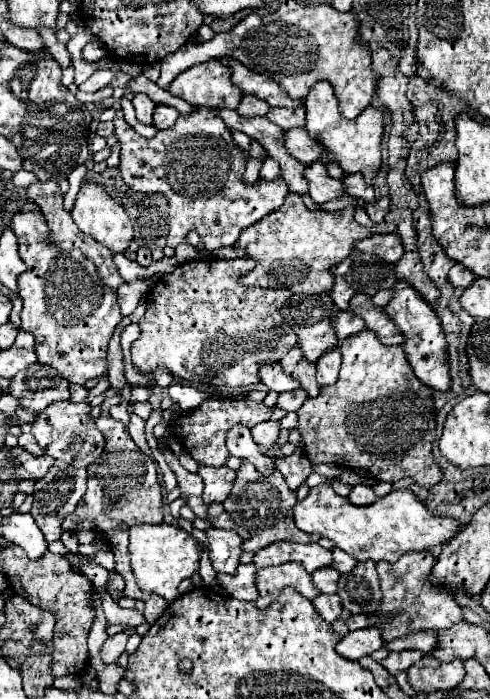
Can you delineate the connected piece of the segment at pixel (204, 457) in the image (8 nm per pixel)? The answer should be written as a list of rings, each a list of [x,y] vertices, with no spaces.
[[[212,394],[212,398],[204,400],[198,410],[190,414],[178,416],[174,422],[170,422],[174,434],[182,440],[188,454],[202,466],[224,466],[226,458],[230,456],[226,450],[226,430],[234,424],[244,424],[246,428],[252,428],[258,422],[270,420],[272,408],[264,402],[246,402],[246,400],[220,400],[220,394]]]

